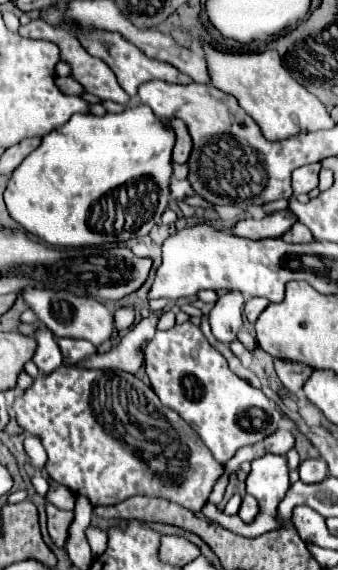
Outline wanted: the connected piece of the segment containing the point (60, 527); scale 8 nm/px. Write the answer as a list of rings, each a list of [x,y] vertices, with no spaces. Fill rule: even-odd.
[[[47,504],[47,530],[57,548],[65,548],[73,518],[75,518],[75,512],[65,512],[55,508],[53,504]]]

